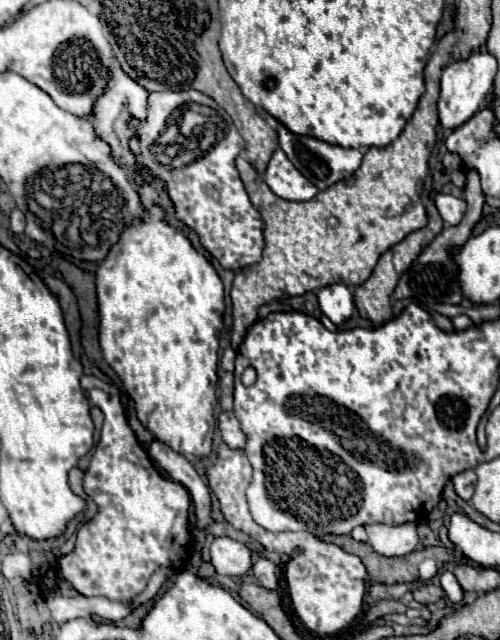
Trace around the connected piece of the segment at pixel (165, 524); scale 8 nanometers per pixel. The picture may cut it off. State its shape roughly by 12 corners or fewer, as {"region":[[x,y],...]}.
{"region":[[98,388],[100,442],[56,576],[128,604],[158,566],[182,570],[190,494],[164,480]]}

